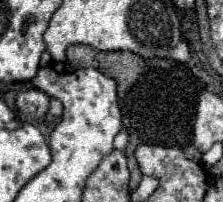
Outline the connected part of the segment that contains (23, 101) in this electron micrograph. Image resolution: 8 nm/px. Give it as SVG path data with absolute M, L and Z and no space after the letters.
M40 89L20 92L16 97L17 111L28 119L44 119L48 107L50 107L50 97Z

